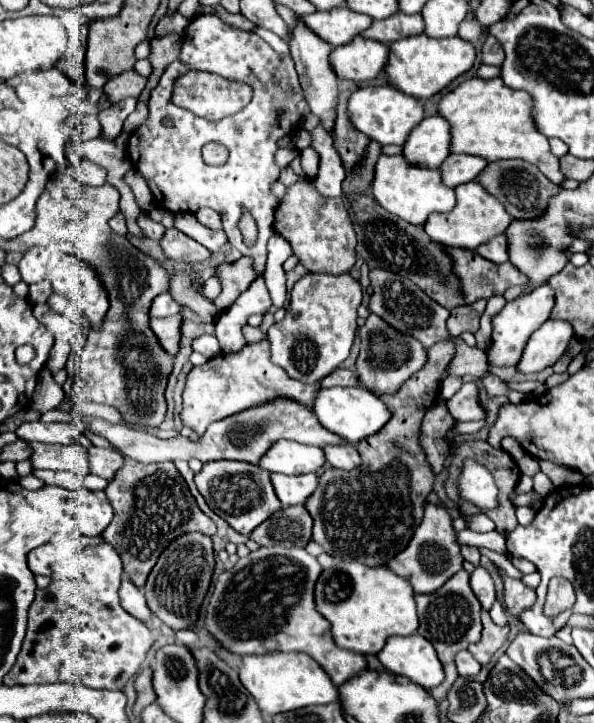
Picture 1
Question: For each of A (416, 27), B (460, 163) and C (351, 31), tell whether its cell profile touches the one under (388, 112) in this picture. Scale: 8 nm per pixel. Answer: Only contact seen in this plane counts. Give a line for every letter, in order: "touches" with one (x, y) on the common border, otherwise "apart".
A: apart
B: apart
C: apart

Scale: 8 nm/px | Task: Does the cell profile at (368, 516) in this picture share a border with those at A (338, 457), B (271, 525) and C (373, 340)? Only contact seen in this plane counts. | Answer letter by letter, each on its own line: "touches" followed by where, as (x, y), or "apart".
A: touches (354, 468)
B: touches (312, 519)
C: touches (409, 377)

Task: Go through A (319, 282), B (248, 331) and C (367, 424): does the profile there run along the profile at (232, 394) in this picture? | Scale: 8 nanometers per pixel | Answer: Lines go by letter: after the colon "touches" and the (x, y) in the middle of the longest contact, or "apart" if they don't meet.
A: touches (284, 369)
B: touches (257, 341)
C: touches (313, 400)

